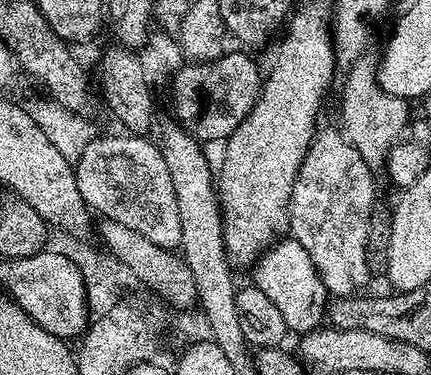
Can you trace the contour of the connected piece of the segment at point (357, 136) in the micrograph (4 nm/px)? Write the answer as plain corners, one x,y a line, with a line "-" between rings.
360,57
352,63
346,75
343,96
339,99
339,111
343,114
342,130
349,142
357,149
357,153
361,153
361,157
372,169
382,168
387,162
390,147
408,127
408,100
393,97
393,93
385,93
385,89
381,89
376,64
370,63
367,57

